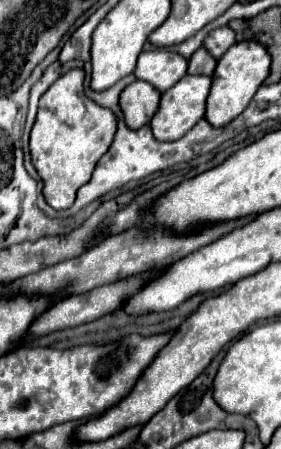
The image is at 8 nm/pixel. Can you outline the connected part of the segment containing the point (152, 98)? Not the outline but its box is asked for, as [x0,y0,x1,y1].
[120,80,162,130]

